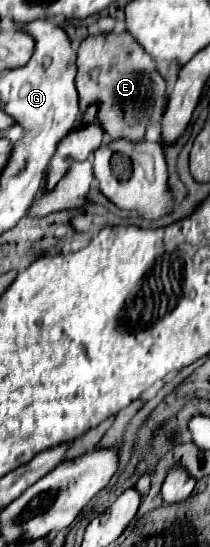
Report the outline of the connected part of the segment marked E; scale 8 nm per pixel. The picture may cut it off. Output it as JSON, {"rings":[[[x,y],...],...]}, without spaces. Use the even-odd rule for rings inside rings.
{"rings":[[[107,32],[97,36],[87,36],[77,52],[77,78],[75,86],[79,92],[79,106],[81,110],[87,104],[99,104],[97,122],[103,130],[115,138],[125,138],[131,142],[143,140],[147,124],[161,118],[165,110],[165,80],[157,72],[155,62],[143,46],[129,34],[129,32]]]}

